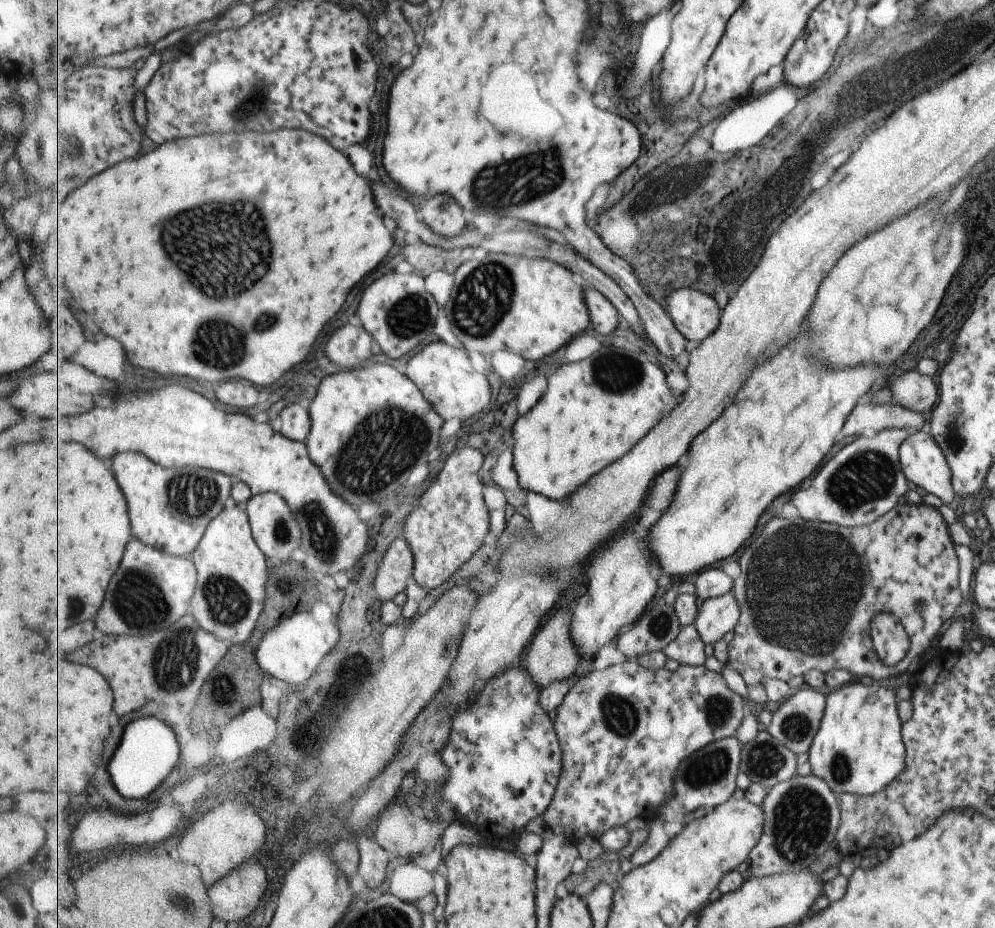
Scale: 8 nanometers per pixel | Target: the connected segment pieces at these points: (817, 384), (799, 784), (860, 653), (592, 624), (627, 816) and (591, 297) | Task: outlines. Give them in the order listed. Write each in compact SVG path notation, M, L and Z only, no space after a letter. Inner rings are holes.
M799 340L799 348L791 350L791 352L779 352L779 354L767 355L763 358L763 362L751 371L751 376L747 378L747 386L743 385L742 390L738 393L739 398L731 402L723 411L723 418L719 418L719 422L715 422L715 426L707 428L705 434L701 434L699 438L695 438L695 446L691 446L691 454L689 454L689 466L683 472L683 478L679 482L679 490L675 496L673 506L663 514L663 518L651 528L651 554L655 554L655 558L659 558L659 564L663 568L663 572L671 578L677 578L676 581L693 579L701 570L705 570L707 566L713 566L715 562L721 562L725 558L731 558L733 554L737 554L741 550L741 546L753 536L753 532L757 530L759 518L765 514L765 510L771 506L771 502L775 502L779 496L791 492L791 488L801 486L801 482L805 482L815 468L821 464L821 458L825 456L825 452L831 448L835 434L846 425L847 418L850 417L851 410L857 405L857 398L863 396L867 392L867 388L873 382L873 374L877 374L881 366L857 366L855 370L823 370L823 368L815 368L811 364L811 354L809 354L809 340Z
M814 773L805 777L796 775L789 782L769 789L762 806L765 830L746 860L750 877L764 878L809 869L815 858L833 844L833 832L839 824L837 818L841 817L837 800L827 783Z
M895 503L895 506L889 512L880 516L875 522L858 527L842 527L835 523L813 522L802 518L797 518L797 520L775 518L775 520L771 520L759 534L755 534L755 538L749 544L749 548L743 552L741 562L739 562L741 564L741 574L737 575L733 588L740 604L741 616L733 634L728 638L728 649L730 652L728 662L731 663L731 666L734 666L733 670L735 672L739 672L743 676L751 701L757 707L768 701L765 686L769 679L789 682L793 677L804 677L811 670L819 670L825 674L831 668L835 668L835 664L840 666L841 669L846 669L854 678L866 676L873 679L873 681L885 680L899 674L911 675L918 671L921 667L921 660L924 658L928 642L938 632L945 620L955 616L964 602L957 587L957 556L955 556L953 549L954 542L947 532L948 526L943 521L943 518L941 518L941 515L939 515L937 509L925 503L917 504L916 506L907 503ZM879 612L887 612L887 614L900 618L900 623L910 641L906 652L902 653L901 660L895 662L890 667L885 666L878 659L877 652L874 650L873 643L871 642L871 622L874 621L875 614L879 614Z
M625 532L625 536L611 542L609 548L593 560L589 570L591 588L577 602L570 630L570 637L583 660L592 660L615 640L618 644L622 630L637 622L653 602L659 588L655 580L659 576L661 568L655 558L651 558L647 540L639 540L635 532Z
M623 659L623 663L604 668L603 670L592 670L585 676L572 683L570 694L559 706L555 721L555 730L559 734L561 746L563 746L563 772L555 790L555 798L551 802L551 808L543 814L543 820L547 829L550 829L559 836L565 836L569 841L577 843L587 836L599 838L605 831L609 831L619 826L627 826L633 818L642 818L647 824L659 819L659 808L667 804L671 798L675 798L675 778L679 764L685 762L687 758L693 756L695 752L702 750L705 746L713 742L734 737L743 718L747 715L745 708L745 698L729 688L729 684L722 673L708 670L706 665L680 665L675 672L658 669L652 670L644 667L638 660Z
M585 284L584 299L590 310L592 326L600 334L611 334L618 330L619 311L599 290Z

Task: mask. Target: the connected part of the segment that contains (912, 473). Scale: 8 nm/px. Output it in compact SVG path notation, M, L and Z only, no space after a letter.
M918 430L908 434L899 444L898 456L907 482L937 496L945 506L952 505L956 495L951 488L951 470L929 433Z

